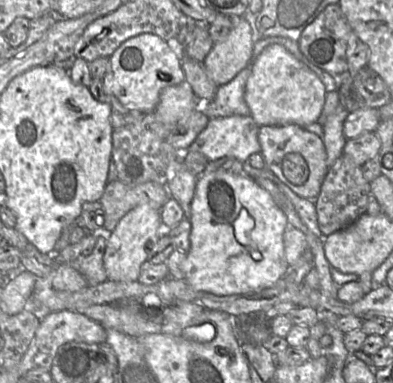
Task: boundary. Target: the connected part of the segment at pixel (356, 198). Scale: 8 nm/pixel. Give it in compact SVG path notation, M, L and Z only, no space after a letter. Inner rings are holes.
M341 155L330 167L322 184L319 196L313 200L318 218L318 226L325 237L354 223L367 212L371 195L370 183L364 178L360 166L349 157Z

